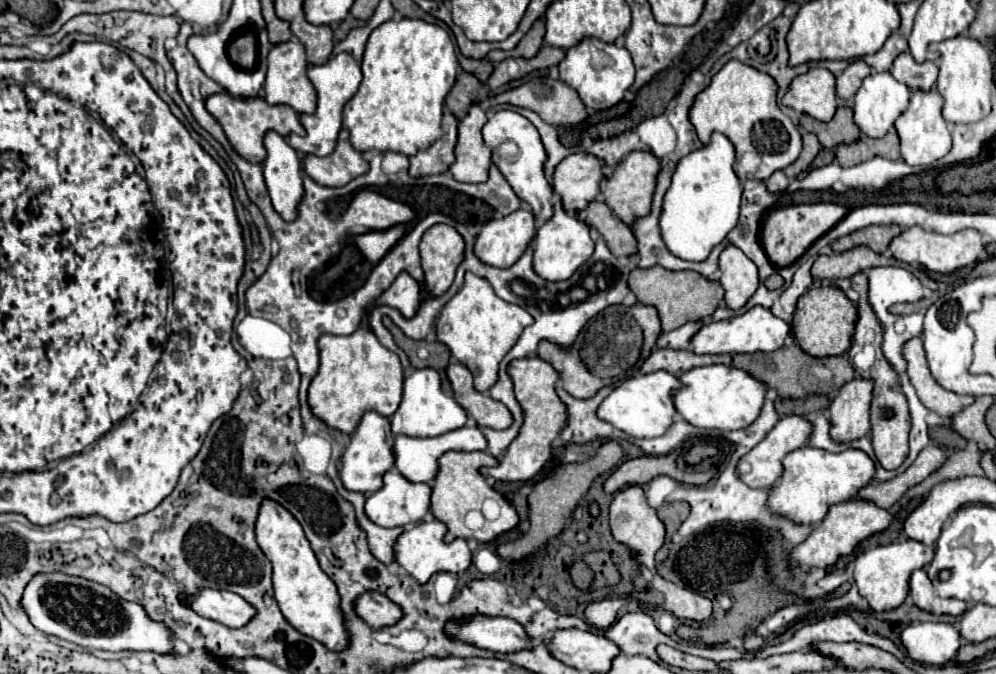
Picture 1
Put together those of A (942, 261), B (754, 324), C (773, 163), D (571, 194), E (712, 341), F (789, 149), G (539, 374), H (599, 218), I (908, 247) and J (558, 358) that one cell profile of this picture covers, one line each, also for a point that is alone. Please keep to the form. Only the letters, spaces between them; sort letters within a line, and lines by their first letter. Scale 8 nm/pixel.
A I
B E
C F
D
G
H
J

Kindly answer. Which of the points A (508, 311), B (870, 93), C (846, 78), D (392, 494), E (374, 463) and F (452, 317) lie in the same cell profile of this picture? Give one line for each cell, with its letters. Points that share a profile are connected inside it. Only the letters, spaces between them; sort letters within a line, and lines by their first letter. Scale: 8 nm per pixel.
A F
B
C
D
E

